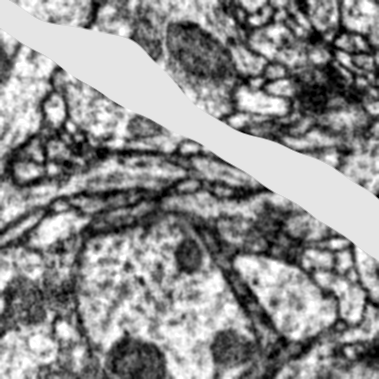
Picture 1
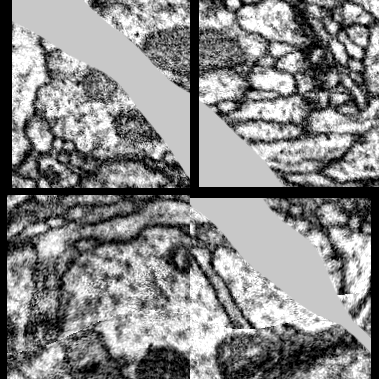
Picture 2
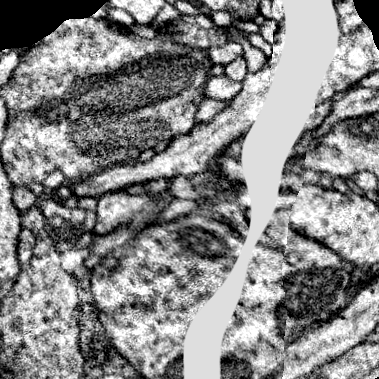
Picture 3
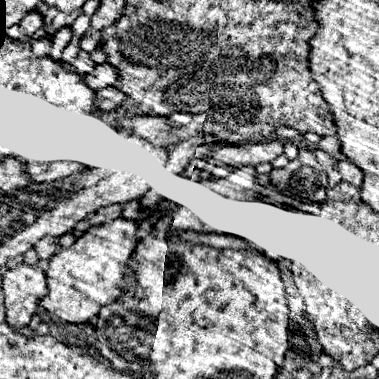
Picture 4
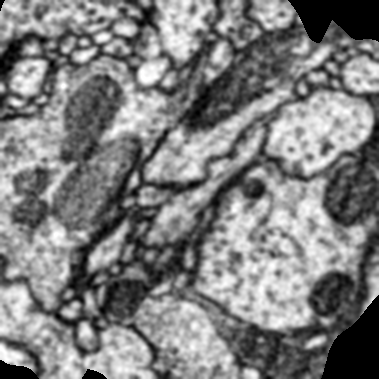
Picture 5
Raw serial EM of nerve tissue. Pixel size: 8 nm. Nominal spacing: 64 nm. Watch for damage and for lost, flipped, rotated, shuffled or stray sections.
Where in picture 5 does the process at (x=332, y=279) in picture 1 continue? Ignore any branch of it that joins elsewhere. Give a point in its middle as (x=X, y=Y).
(x=363, y=74)

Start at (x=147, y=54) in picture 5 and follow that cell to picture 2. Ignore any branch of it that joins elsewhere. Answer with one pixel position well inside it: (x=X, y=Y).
(x=291, y=64)

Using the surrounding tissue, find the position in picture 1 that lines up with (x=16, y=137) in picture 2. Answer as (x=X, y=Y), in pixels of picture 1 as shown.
(x=30, y=121)

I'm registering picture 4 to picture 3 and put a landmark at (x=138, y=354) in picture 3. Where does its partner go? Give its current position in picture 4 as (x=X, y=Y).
(x=269, y=350)

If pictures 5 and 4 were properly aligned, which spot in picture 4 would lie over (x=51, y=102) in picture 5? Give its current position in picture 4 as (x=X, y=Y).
(x=162, y=2)

